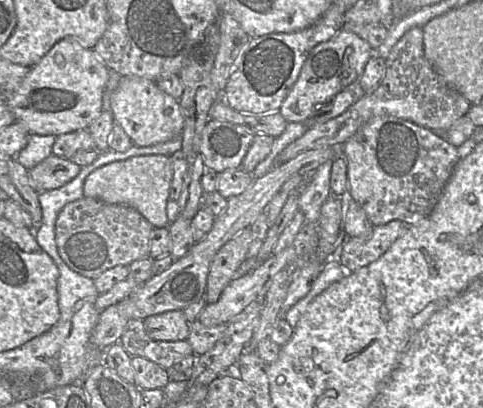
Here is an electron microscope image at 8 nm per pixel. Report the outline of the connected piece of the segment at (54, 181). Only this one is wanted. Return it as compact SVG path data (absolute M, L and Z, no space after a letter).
M51 154L28 173L32 186L39 193L62 187L75 178L80 170L81 167L70 159Z

